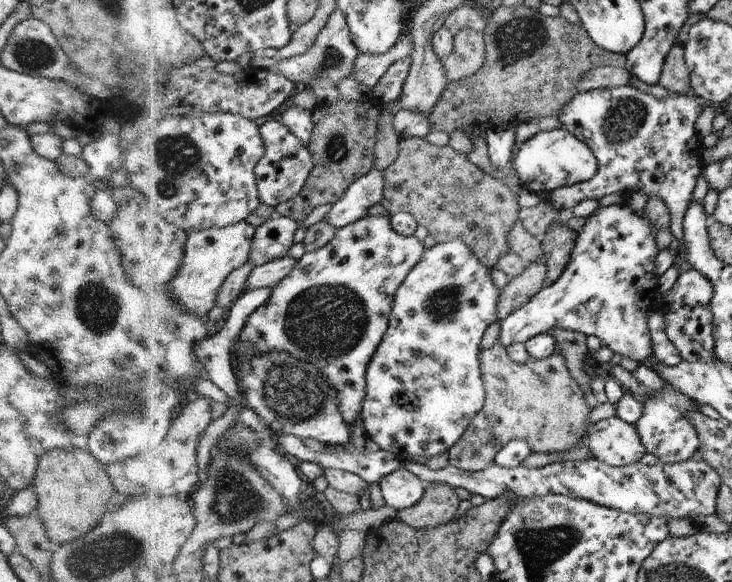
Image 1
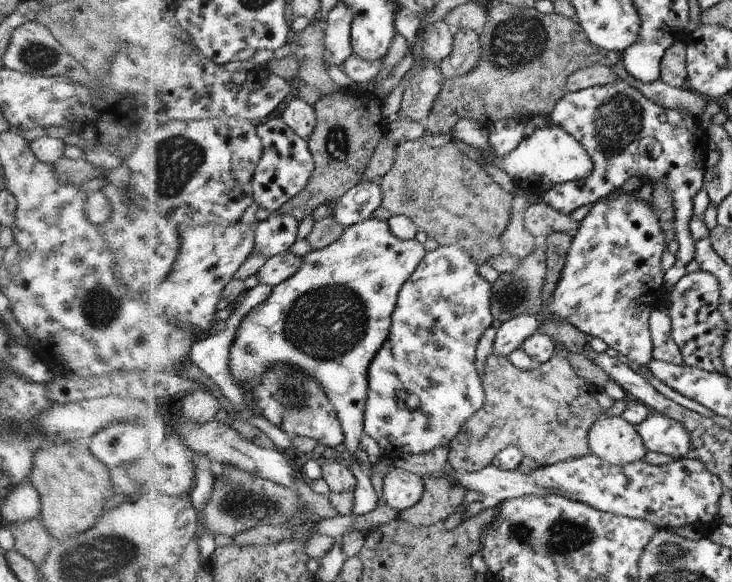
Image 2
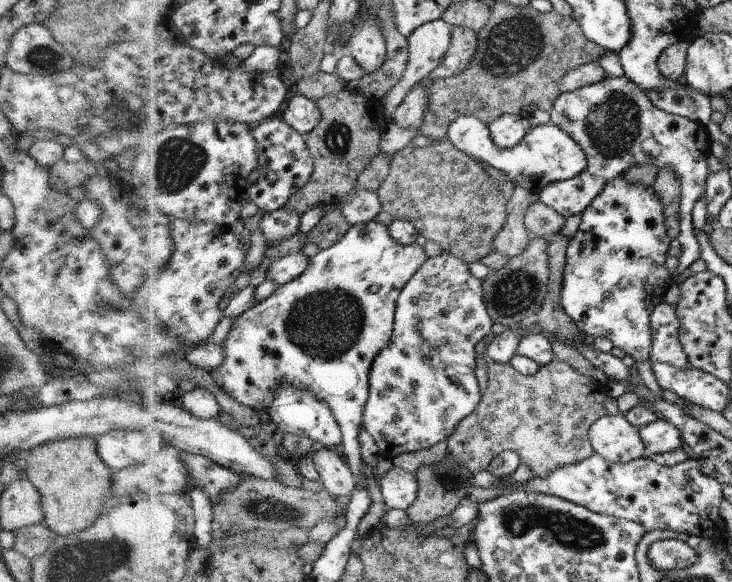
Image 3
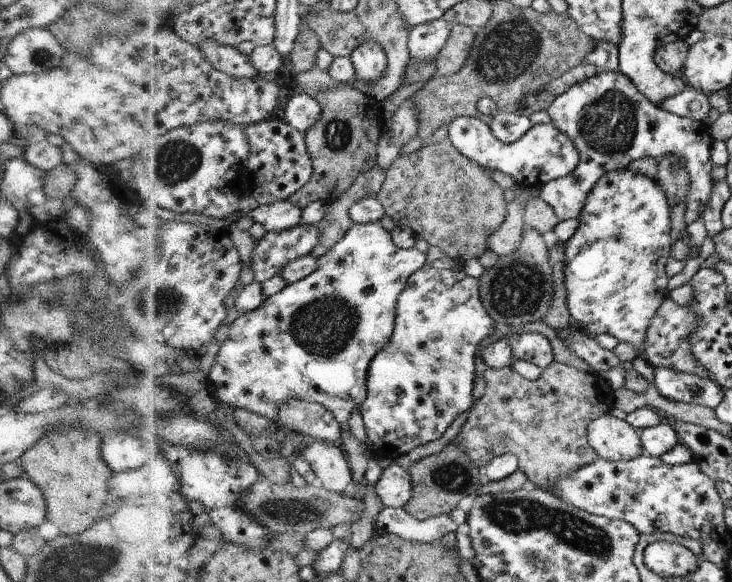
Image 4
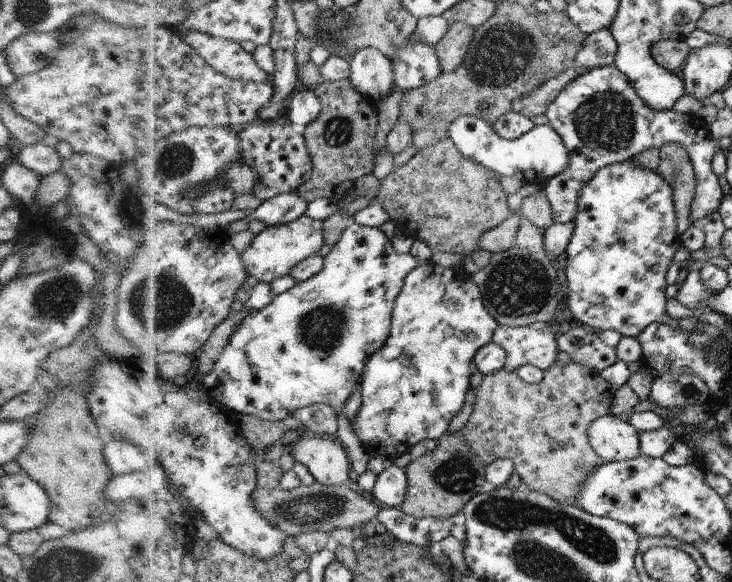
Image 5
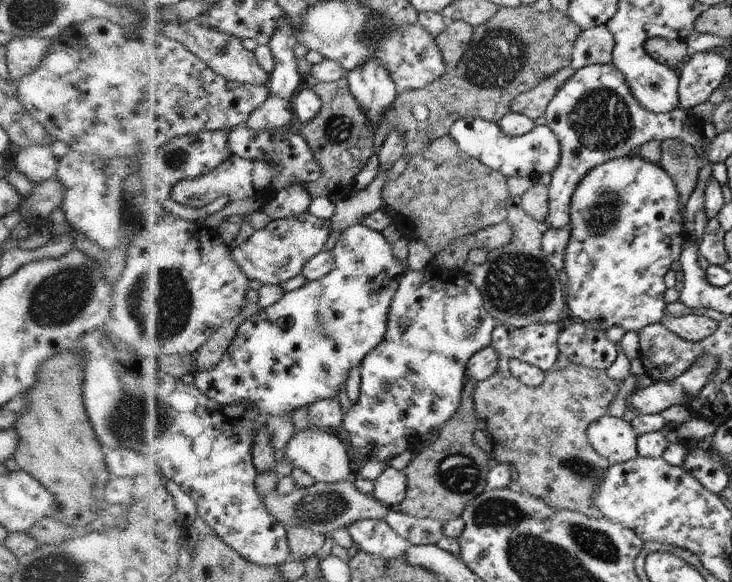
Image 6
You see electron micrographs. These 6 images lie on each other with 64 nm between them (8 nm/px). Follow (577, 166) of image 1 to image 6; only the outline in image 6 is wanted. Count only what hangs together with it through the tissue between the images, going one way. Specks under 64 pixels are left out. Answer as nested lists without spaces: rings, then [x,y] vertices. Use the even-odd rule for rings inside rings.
[[[480,117],[458,119],[451,126],[451,136],[463,151],[481,160],[490,168],[501,172],[505,177],[529,176],[538,180],[542,173],[550,173],[561,159],[561,143],[548,125],[535,126],[523,135],[510,136],[500,128],[497,121]]]

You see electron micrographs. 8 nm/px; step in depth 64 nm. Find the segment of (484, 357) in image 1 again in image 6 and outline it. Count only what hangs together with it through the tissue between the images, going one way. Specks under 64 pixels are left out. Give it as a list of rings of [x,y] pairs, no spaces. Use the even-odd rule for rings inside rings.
[[[570,362],[570,364],[561,370],[550,370],[545,372],[545,379],[537,387],[529,387],[522,383],[516,377],[503,377],[498,373],[494,373],[489,379],[478,381],[476,383],[476,388],[474,388],[474,404],[477,412],[477,429],[475,430],[475,439],[477,445],[487,452],[489,460],[492,463],[495,462],[508,462],[509,464],[514,464],[519,472],[519,479],[517,480],[517,485],[515,489],[520,493],[526,493],[530,496],[538,497],[540,500],[545,501],[553,509],[564,509],[569,511],[576,511],[585,514],[591,519],[602,519],[607,518],[603,516],[603,512],[599,511],[598,507],[595,507],[595,493],[597,488],[605,478],[607,471],[609,470],[612,463],[603,457],[597,449],[589,444],[588,428],[596,422],[601,416],[608,415],[608,406],[612,404],[612,400],[616,398],[618,390],[620,390],[622,382],[620,380],[611,377],[605,369],[595,369],[590,367],[585,367],[582,365],[577,365],[576,363]]]

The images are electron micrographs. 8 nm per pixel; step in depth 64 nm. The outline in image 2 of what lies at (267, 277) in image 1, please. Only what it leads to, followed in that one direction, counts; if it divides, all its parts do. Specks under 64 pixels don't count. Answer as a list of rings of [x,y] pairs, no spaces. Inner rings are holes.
[[[294,252],[278,254],[267,261],[257,272],[260,284],[270,284],[276,288],[296,276],[302,270],[304,257],[296,256]]]

